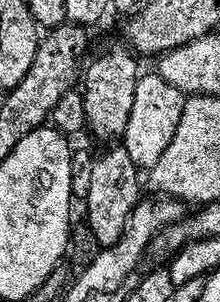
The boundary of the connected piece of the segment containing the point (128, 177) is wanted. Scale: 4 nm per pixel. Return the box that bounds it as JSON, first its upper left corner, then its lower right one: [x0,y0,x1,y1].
[82,147,142,246]

